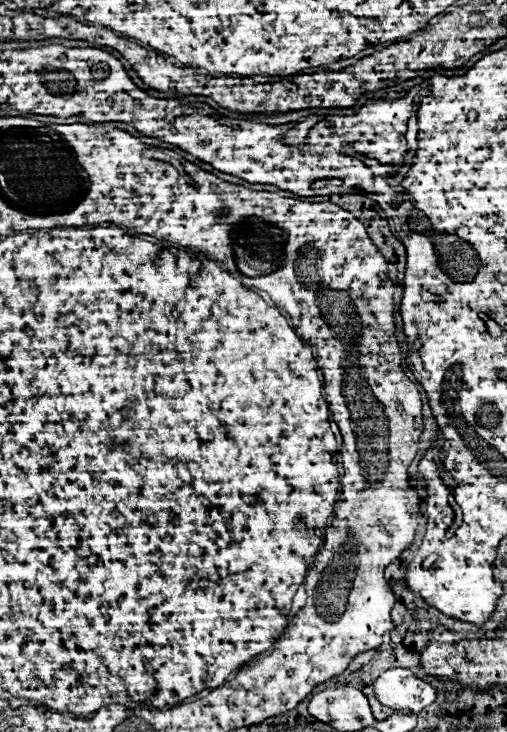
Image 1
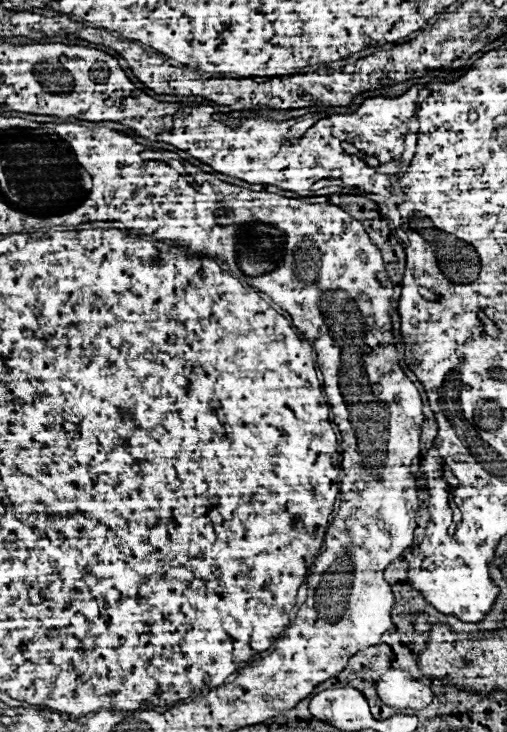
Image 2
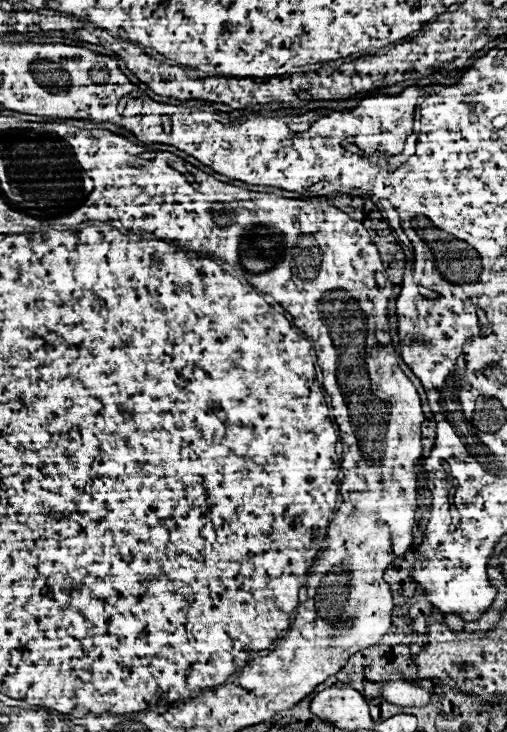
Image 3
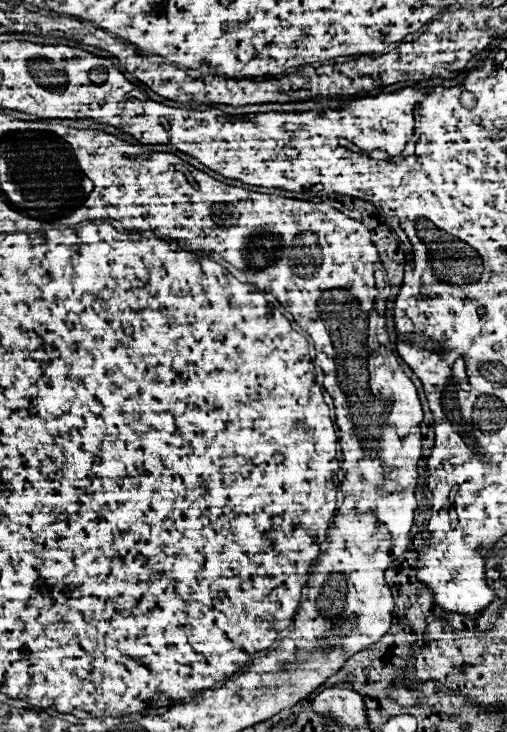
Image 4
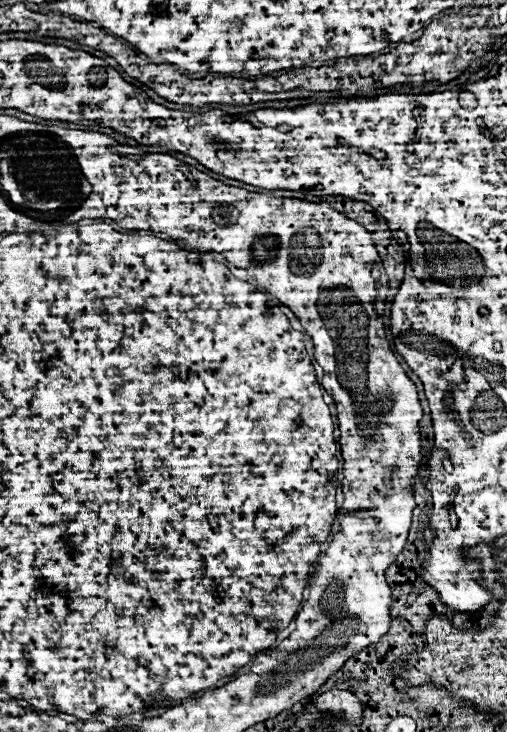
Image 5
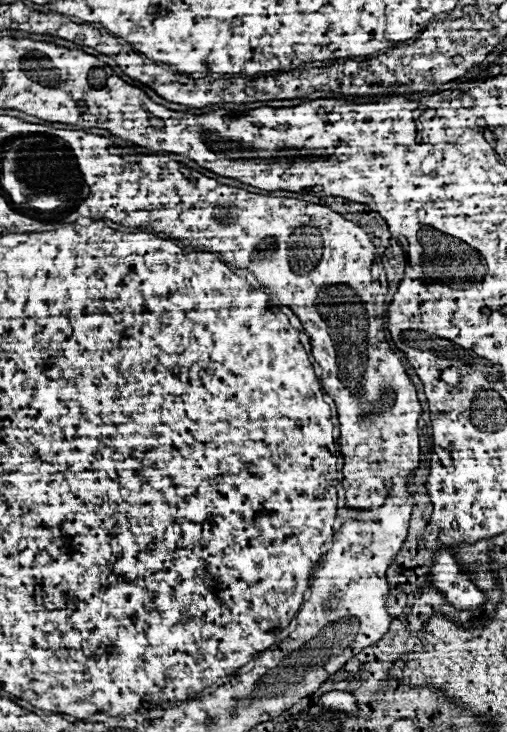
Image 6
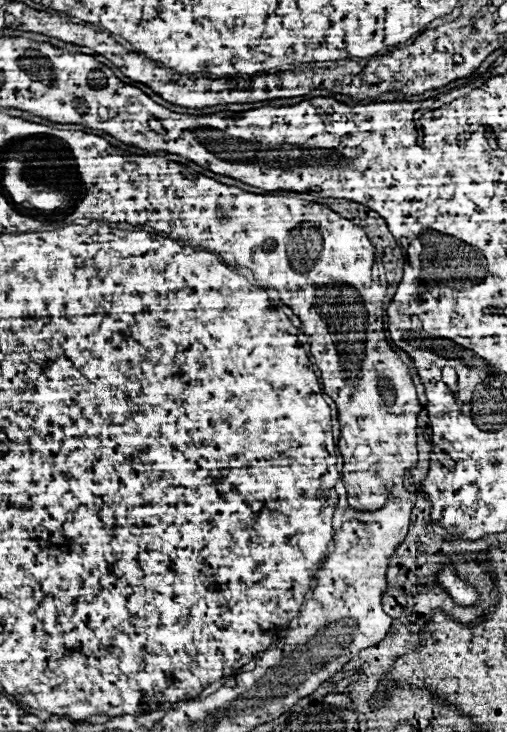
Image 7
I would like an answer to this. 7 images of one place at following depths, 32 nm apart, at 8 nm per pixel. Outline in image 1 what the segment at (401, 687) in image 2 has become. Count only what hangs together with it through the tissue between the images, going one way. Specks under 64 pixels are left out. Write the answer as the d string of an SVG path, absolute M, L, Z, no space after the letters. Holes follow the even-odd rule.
M390 668L382 672L374 680L374 692L380 704L394 710L420 712L436 700L436 688L408 668Z

